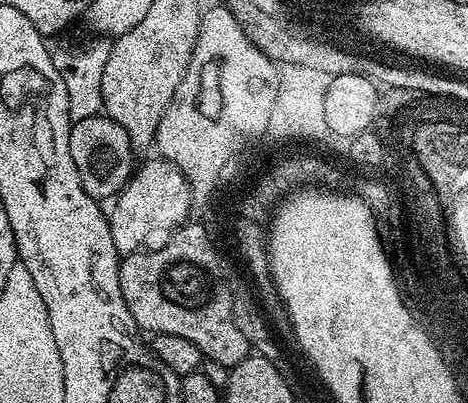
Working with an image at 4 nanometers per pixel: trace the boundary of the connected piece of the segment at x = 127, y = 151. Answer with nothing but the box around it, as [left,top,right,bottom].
[69,112,135,200]

